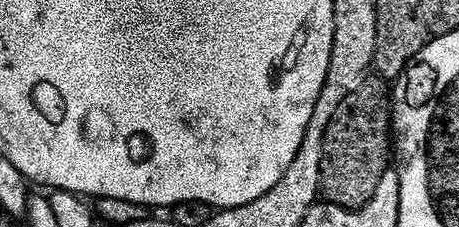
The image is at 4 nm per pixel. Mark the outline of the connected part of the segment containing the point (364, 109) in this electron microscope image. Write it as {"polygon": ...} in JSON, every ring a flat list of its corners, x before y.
{"polygon":[[371,76,360,90,343,101,329,124,319,181,322,197,342,210,361,210,373,200,381,176,392,166,393,94,386,81]]}

